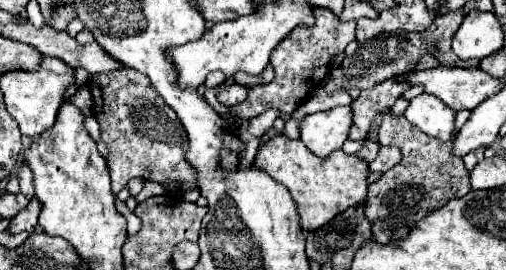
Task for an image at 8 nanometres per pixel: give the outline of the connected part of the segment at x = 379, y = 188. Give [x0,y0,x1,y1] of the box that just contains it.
[365,112,469,244]

